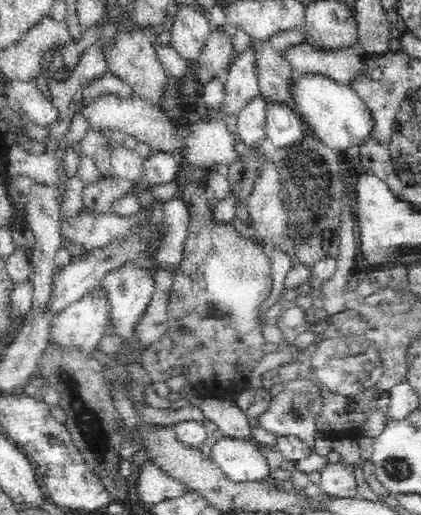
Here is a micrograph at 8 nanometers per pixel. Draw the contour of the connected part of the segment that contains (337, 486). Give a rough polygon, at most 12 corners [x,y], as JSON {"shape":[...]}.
{"shape":[[340,460],[321,471],[322,492],[358,496],[354,470]]}

